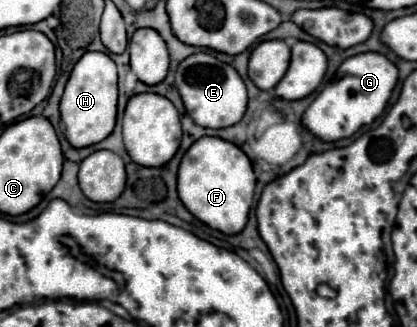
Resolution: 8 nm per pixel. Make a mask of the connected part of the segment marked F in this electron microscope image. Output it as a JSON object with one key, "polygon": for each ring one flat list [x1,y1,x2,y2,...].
{"polygon":[[203,136,185,152,179,166,179,198,185,208,207,226,223,234,241,232,249,220,253,192,253,166,239,146,217,136]]}

